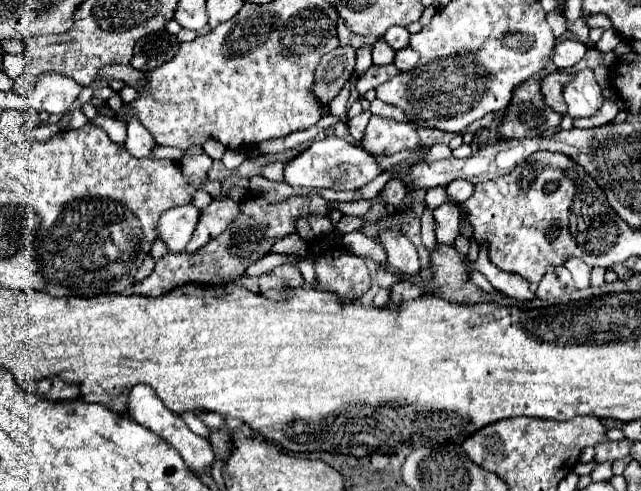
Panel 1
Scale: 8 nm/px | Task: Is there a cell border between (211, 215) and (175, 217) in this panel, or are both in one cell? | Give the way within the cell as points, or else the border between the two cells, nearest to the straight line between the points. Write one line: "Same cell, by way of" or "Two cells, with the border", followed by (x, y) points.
Two cells, with the border (185, 251), (186, 246), (188, 245), (188, 242), (190, 241), (190, 238), (192, 237), (194, 230), (196, 229), (196, 224), (200, 219), (201, 211)

